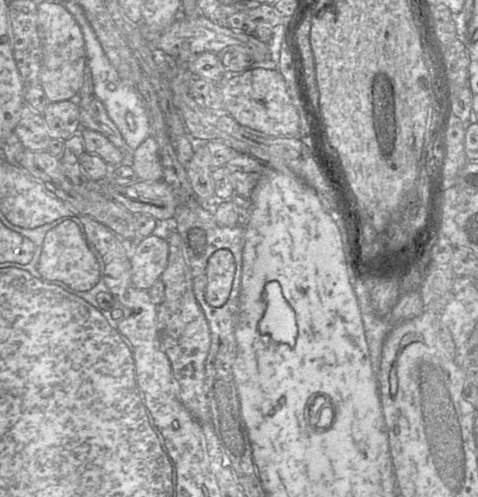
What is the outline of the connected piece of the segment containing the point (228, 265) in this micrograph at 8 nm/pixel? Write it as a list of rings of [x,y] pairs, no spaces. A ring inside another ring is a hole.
[[[219,249],[211,255],[205,269],[205,298],[208,304],[213,307],[226,304],[232,291],[235,272],[235,259],[229,250]]]

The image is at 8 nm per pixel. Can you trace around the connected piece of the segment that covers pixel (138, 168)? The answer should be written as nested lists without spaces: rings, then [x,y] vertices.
[[[153,136],[133,151],[132,168],[139,180],[160,181],[163,179],[163,168],[159,156],[159,146]]]

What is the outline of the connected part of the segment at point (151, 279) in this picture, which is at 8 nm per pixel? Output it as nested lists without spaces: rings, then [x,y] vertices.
[[[152,234],[138,240],[130,254],[133,286],[149,290],[166,269],[168,255],[169,247],[165,237]]]

